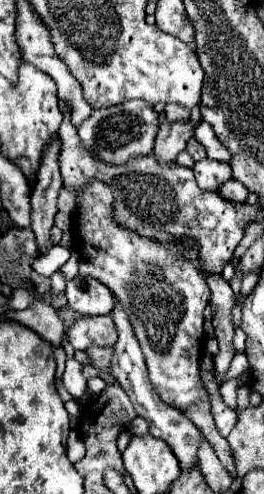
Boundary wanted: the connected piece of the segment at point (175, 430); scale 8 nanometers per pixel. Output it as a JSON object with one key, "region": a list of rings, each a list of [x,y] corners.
{"region":[[[118,299],[114,301],[112,319],[114,319],[116,329],[118,329],[118,341],[114,345],[114,359],[112,359],[114,377],[122,385],[122,389],[128,393],[128,397],[130,397],[136,413],[148,421],[150,435],[166,441],[168,447],[172,449],[172,453],[176,455],[176,459],[180,461],[182,471],[188,471],[198,461],[198,449],[200,449],[200,443],[202,443],[202,433],[200,433],[200,429],[184,413],[180,413],[180,411],[168,407],[166,403],[162,403],[160,397],[152,391],[152,383],[148,379],[148,369],[146,369],[146,363],[144,363],[144,355],[140,351],[140,343],[136,343],[136,335],[132,331],[130,319],[128,319],[126,311],[120,307],[120,301]]]}

